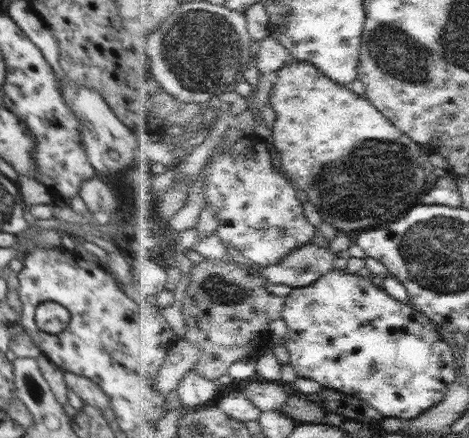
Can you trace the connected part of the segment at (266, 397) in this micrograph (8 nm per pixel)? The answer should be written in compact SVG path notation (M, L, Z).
M264 378L252 380L252 383L244 387L242 391L263 411L283 410L291 400L291 396L286 392L284 386Z

